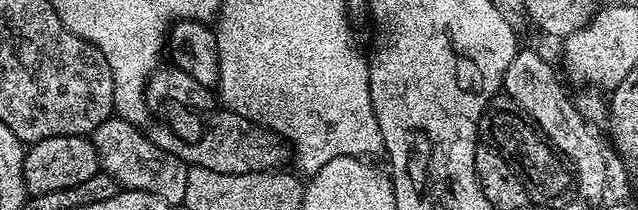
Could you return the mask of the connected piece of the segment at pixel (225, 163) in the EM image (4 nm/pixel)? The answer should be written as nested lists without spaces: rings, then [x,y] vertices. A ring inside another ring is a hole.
[[[223,109],[221,113],[213,115],[215,118],[211,120],[210,127],[203,132],[202,138],[196,139],[195,142],[189,142],[186,138],[178,138],[177,132],[169,130],[166,126],[152,127],[151,125],[148,136],[160,148],[164,148],[170,154],[175,154],[190,166],[212,168],[212,172],[249,174],[251,172],[270,172],[281,167],[278,165],[286,158],[285,144],[287,143],[279,135],[232,110]]]

